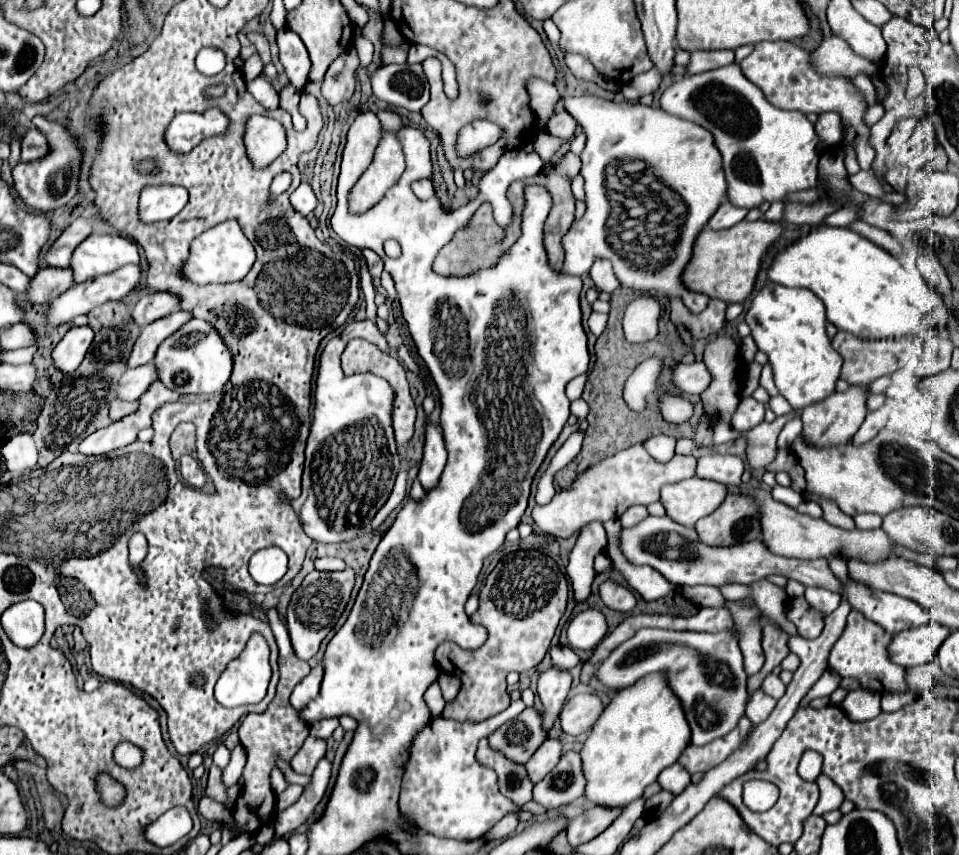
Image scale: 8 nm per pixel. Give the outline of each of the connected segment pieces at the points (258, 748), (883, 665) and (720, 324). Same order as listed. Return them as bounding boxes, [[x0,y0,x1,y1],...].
[[233,610,311,834],[827,610,921,696],[671,298,727,340]]

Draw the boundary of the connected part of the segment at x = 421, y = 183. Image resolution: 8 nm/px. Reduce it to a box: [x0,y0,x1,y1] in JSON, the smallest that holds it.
[411,179,434,200]

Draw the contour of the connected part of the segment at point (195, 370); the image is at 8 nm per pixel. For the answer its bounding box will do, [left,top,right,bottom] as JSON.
[155,320,233,394]

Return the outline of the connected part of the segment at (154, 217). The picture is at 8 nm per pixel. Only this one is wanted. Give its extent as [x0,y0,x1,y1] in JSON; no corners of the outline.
[139,186,187,222]

